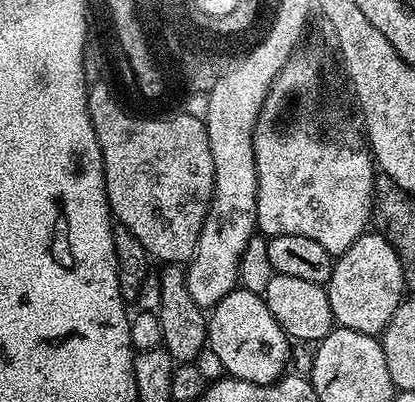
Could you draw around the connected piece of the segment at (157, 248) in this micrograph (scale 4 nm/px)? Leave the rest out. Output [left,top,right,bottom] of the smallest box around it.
[88,80,214,263]

